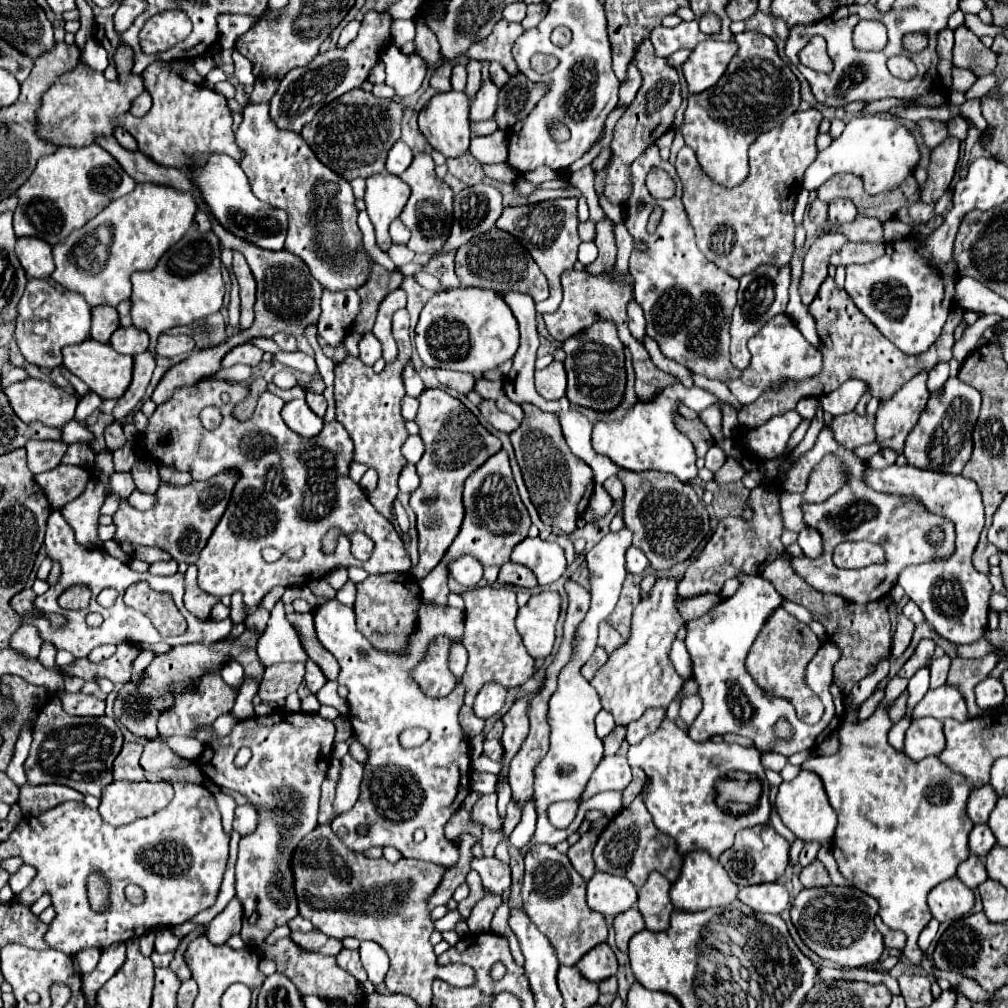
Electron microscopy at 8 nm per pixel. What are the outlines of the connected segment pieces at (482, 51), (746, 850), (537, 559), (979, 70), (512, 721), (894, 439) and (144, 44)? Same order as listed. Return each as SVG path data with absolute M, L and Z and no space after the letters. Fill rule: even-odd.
M502 19L500 23L496 23L490 37L474 43L466 51L466 57L478 59L478 61L498 61L510 75L516 75L518 69L516 69L516 61L512 57L512 47L522 33L524 33L524 29L520 23L510 23L510 21Z
M756 825L736 835L736 843L732 845L732 849L720 855L720 863L728 871L730 879L740 887L758 885L758 883L774 883L786 871L788 849L790 849L788 841L782 835L778 835L770 825Z
M526 537L524 541L520 541L512 549L512 561L530 567L536 573L540 587L558 581L566 571L564 549L556 543L542 541L540 537Z
M958 27L954 31L954 67L962 67L972 71L976 77L984 77L996 69L996 53L984 47L970 29Z
M528 697L518 699L510 711L502 717L504 723L504 733L500 737L500 743L504 747L504 755L502 755L502 771L498 775L500 781L508 779L508 765L512 761L512 757L518 753L518 749L522 747L526 735L528 735L528 717L526 717L526 709L528 709Z
M920 371L914 375L900 391L896 391L890 399L880 401L876 411L876 441L882 449L892 449L902 454L904 443L912 427L918 423L920 413L926 407L930 397L926 387L928 373Z
M180 11L164 13L164 15L160 13L146 21L138 39L140 39L142 51L146 55L152 55L174 47L176 43L186 39L190 31L192 31L192 23L188 21L186 13L180 13Z

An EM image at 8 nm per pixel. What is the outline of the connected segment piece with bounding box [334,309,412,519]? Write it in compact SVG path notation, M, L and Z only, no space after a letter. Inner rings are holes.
M406 309L396 311L392 318L392 334L397 342L398 357L394 363L388 363L380 373L374 373L372 367L364 365L356 357L348 355L334 369L334 395L338 405L338 421L348 431L354 441L354 461L364 463L378 471L378 487L368 493L368 501L374 509L386 519L392 517L390 509L398 495L398 475L406 465L402 455L402 445L408 439L406 421L400 415L400 401L406 395L402 371L412 359L412 343L410 339L410 315Z

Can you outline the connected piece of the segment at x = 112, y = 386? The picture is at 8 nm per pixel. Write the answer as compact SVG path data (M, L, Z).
M90 337L78 345L68 345L62 349L64 353L64 367L80 377L96 395L100 395L102 399L120 399L124 395L124 391L128 389L130 381L132 381L132 367L134 367L134 359L130 355L120 355L116 353L110 345L104 345L100 341L92 341Z

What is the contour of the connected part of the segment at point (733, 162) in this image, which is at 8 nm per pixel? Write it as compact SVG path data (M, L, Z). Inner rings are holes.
M744 31L734 39L740 49L726 73L714 87L688 97L684 123L680 125L686 145L694 149L704 173L728 189L748 177L750 143L760 133L784 123L800 105L800 81L778 55L776 43L758 31Z

